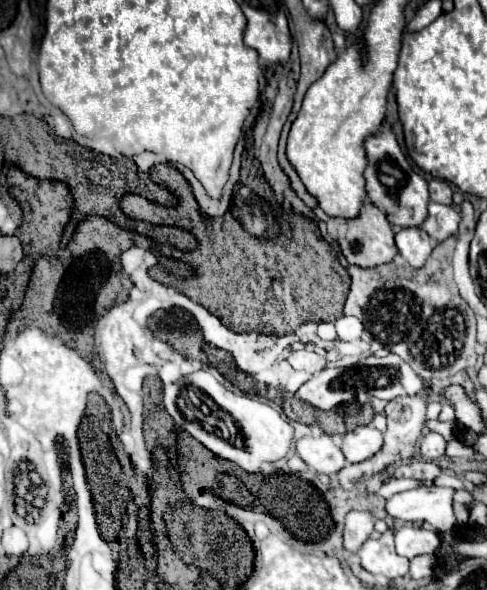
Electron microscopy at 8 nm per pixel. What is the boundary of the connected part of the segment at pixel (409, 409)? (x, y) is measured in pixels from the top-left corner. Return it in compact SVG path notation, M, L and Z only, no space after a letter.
M414 395L414 397L398 397L398 399L392 399L388 405L386 405L386 419L388 419L388 429L384 433L384 445L382 449L368 461L362 461L358 465L346 465L340 473L338 473L338 481L342 483L342 487L346 489L352 489L354 487L354 481L360 479L362 475L374 475L374 473L382 473L386 467L390 467L392 463L396 461L402 461L402 459L410 459L414 457L414 445L416 445L416 439L424 427L424 421L426 421L426 399L428 395Z

